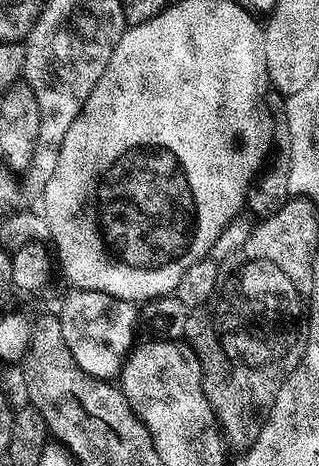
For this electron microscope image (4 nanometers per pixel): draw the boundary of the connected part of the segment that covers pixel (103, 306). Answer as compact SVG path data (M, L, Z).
M75 288L69 289L67 292L69 294L65 296L60 310L58 309L58 317L62 328L62 340L66 340L66 348L70 348L70 356L74 356L74 360L78 360L78 368L82 368L82 372L95 378L115 379L124 369L125 358L134 349L132 337L136 334L137 307L126 300L118 300L118 296L110 296L106 292Z

